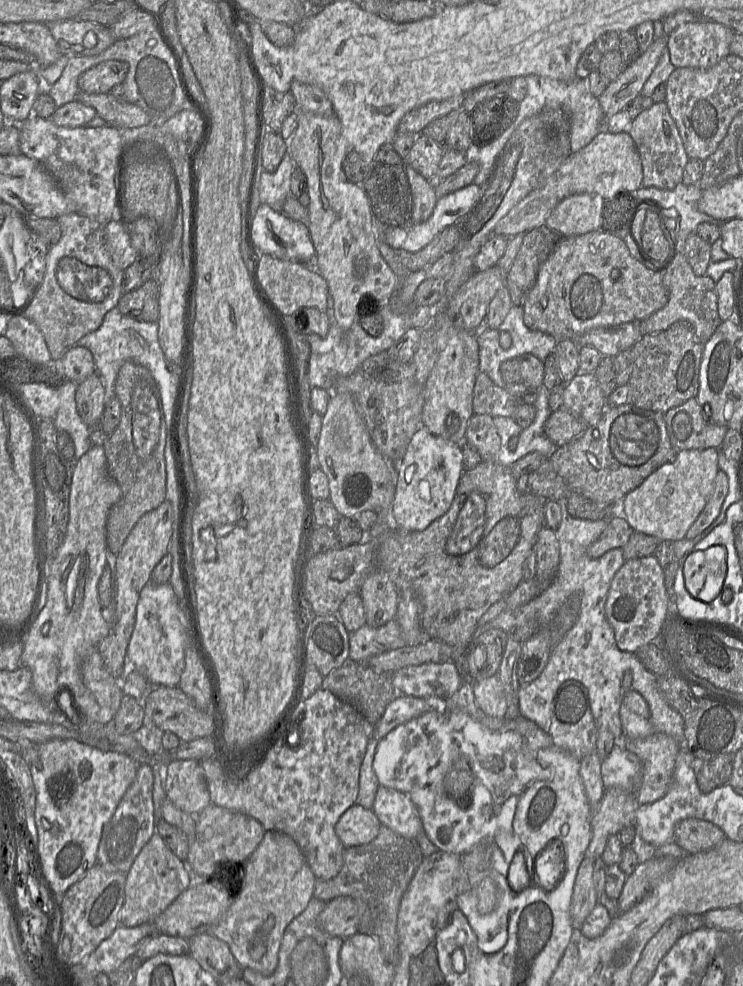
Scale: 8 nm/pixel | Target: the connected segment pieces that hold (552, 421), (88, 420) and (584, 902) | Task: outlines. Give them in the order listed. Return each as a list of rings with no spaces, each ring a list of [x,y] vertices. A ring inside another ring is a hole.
[[[565,408],[551,412],[544,425],[545,435],[561,447],[579,437],[586,429],[585,423]]]
[[[97,372],[77,384],[75,401],[81,419],[90,427],[99,425],[106,404],[102,379]]]
[[[585,857],[577,872],[571,899],[570,914],[573,931],[580,930],[585,919],[598,904],[593,880],[593,861]]]

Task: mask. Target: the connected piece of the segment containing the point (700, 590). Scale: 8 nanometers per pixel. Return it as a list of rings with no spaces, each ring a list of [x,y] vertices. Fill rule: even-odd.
[[[713,545],[705,550],[697,550],[684,556],[684,594],[696,600],[711,603],[722,591],[727,575],[727,552],[722,545]]]

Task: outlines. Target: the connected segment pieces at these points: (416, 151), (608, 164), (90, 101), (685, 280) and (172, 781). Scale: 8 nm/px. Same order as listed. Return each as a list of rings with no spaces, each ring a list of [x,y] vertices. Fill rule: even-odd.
[[[420,134],[405,161],[426,180],[435,175],[444,153],[444,146],[430,137]]]
[[[601,131],[587,146],[572,152],[544,183],[519,201],[495,226],[493,235],[511,238],[542,226],[551,211],[568,196],[588,193],[610,199],[621,192],[633,192],[642,187],[641,160],[631,135],[627,132]]]
[[[80,90],[76,100],[93,107],[97,116],[120,130],[138,128],[150,123],[150,118],[144,110],[116,98],[110,92],[92,94]]]
[[[683,253],[674,254],[669,266],[662,271],[662,282],[669,292],[668,302],[662,309],[637,323],[641,334],[656,334],[677,321],[687,321],[693,327],[697,340],[705,344],[722,322],[718,315],[716,283],[707,275],[697,276]]]
[[[170,760],[165,790],[177,808],[194,817],[211,804],[204,771],[197,760]]]

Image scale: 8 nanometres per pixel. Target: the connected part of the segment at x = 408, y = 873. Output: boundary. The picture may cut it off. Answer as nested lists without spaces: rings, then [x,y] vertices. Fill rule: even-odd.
[[[382,825],[371,842],[345,848],[343,865],[336,876],[316,878],[314,897],[325,902],[340,896],[355,900],[359,909],[358,933],[376,937],[386,960],[395,966],[399,960],[397,916],[400,902],[423,857],[416,839],[404,837]]]

